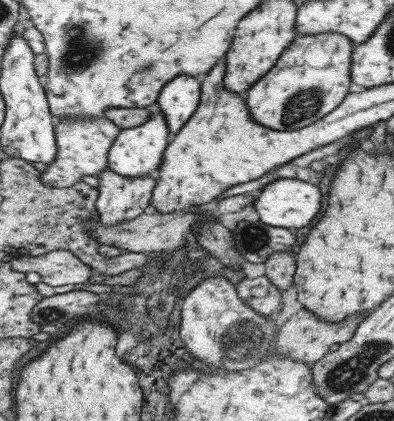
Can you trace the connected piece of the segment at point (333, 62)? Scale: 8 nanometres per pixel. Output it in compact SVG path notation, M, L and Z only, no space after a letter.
M336 32L296 34L276 64L244 94L248 115L256 124L278 132L298 130L322 119L349 93L353 47L346 36Z

